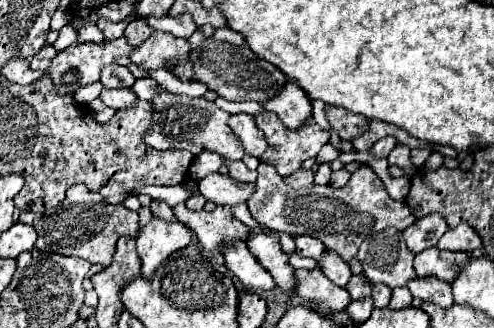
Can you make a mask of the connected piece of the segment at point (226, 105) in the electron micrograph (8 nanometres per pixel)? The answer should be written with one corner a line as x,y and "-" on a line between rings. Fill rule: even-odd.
218,96
214,103
229,114
248,113
256,116
265,111
262,104
255,101
231,102

